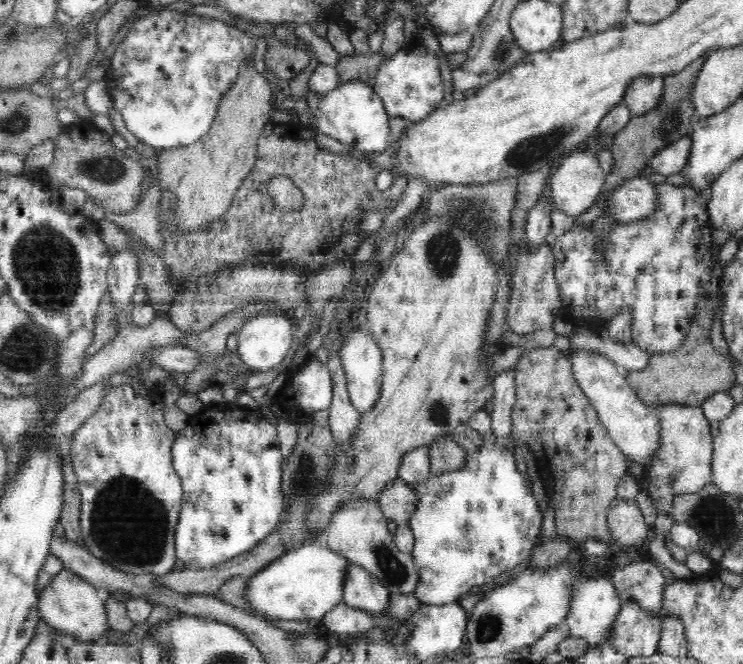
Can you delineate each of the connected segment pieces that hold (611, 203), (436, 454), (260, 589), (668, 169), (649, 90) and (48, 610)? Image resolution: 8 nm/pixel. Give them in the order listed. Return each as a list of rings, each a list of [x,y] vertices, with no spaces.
[[[642,176],[630,178],[608,196],[604,209],[622,224],[646,218],[654,214],[658,207],[657,187]]]
[[[451,436],[436,439],[430,445],[430,472],[432,475],[442,475],[454,472],[464,466],[468,452],[464,447],[456,444]]]
[[[320,540],[305,542],[287,551],[248,580],[245,596],[256,616],[264,613],[272,619],[316,622],[343,603],[344,584],[350,564],[348,558],[333,552]]]
[[[682,136],[675,144],[667,145],[658,150],[647,165],[648,172],[660,173],[666,176],[678,174],[684,168],[690,154],[691,136]]]
[[[640,76],[628,86],[623,103],[626,104],[632,116],[646,114],[661,103],[664,88],[662,76]]]
[[[64,570],[55,580],[50,582],[42,592],[39,592],[38,611],[40,619],[51,627],[61,630],[82,642],[105,641],[102,636],[110,634],[110,624],[107,620],[106,600],[110,598],[108,590],[96,589],[84,578]]]

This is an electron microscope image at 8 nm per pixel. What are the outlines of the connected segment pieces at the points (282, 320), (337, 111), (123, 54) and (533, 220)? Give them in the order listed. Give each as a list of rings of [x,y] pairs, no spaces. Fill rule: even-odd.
[[[272,312],[272,314],[260,313],[249,318],[242,324],[242,328],[236,332],[238,336],[237,353],[244,365],[255,371],[267,371],[275,367],[286,358],[286,354],[292,349],[294,330],[290,317],[284,313]]]
[[[350,80],[322,96],[322,102],[313,114],[317,130],[338,140],[355,153],[382,152],[388,147],[389,116],[383,101],[374,93],[373,86],[363,80]]]
[[[170,9],[150,13],[134,22],[127,37],[117,44],[104,77],[108,95],[141,146],[162,149],[188,146],[210,131],[224,94],[235,84],[245,62],[253,59],[256,40],[258,37],[235,25],[211,17]]]
[[[549,192],[540,196],[538,204],[530,210],[525,226],[525,240],[530,249],[546,244],[545,238],[551,230],[551,216],[555,210]]]

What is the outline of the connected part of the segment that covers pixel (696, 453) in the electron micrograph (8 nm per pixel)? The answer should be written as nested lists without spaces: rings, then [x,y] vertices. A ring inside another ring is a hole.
[[[662,404],[656,408],[660,419],[660,448],[650,467],[644,470],[644,486],[655,508],[671,513],[673,498],[677,494],[690,494],[712,482],[712,446],[710,421],[702,407]]]

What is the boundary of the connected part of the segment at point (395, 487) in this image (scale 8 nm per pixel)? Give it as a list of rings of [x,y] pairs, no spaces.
[[[400,478],[393,480],[380,492],[377,503],[387,520],[400,525],[408,524],[416,508],[416,491],[413,486]]]

